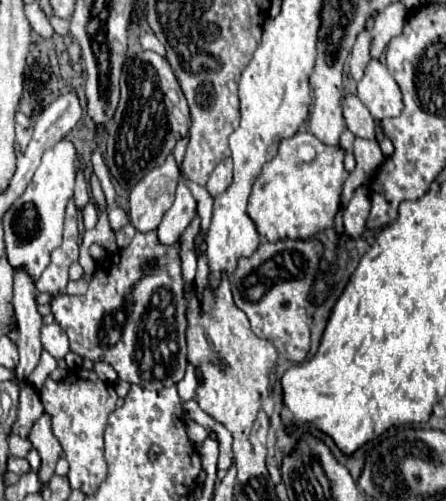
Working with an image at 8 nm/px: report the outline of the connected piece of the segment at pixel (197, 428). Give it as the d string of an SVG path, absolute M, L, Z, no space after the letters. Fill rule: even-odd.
M190 420L190 422L188 422L188 438L190 438L190 442L192 442L196 448L200 448L202 442L208 438L208 432L206 432L200 424L196 424L194 420Z

